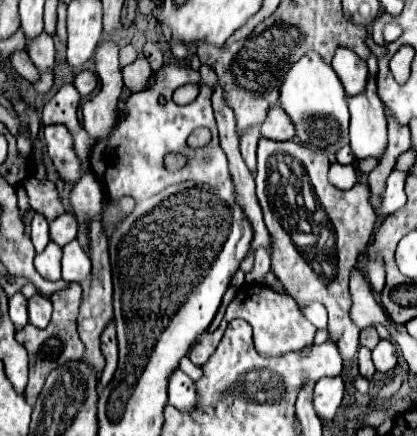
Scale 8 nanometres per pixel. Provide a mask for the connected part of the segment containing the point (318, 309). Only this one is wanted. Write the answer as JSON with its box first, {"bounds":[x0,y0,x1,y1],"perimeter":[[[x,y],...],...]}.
{"bounds":[303,303,327,329],"perimeter":[[[311,303],[303,309],[303,315],[317,327],[317,329],[327,329],[327,311],[321,303]]]}

